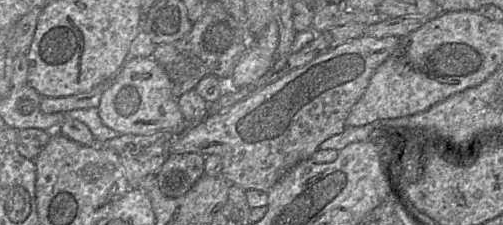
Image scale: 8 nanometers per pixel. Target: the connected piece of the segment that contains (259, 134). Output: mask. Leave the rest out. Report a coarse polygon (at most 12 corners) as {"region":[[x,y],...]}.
{"region":[[361,36],[189,125],[218,155],[268,192],[350,110],[400,39]]}

